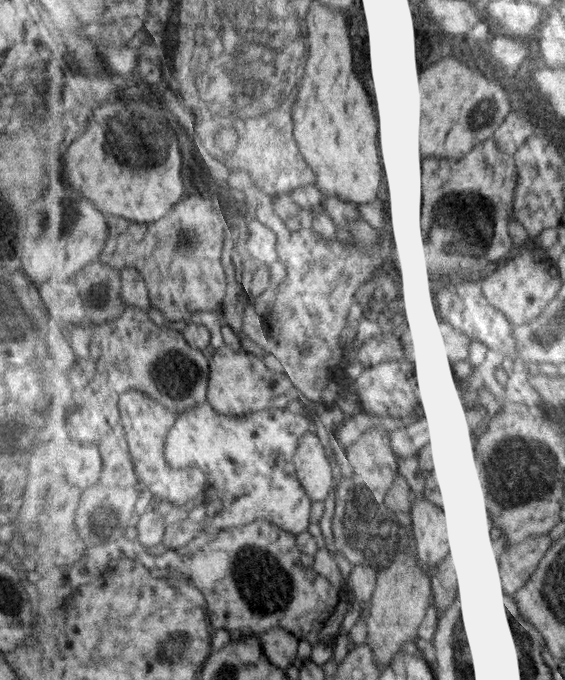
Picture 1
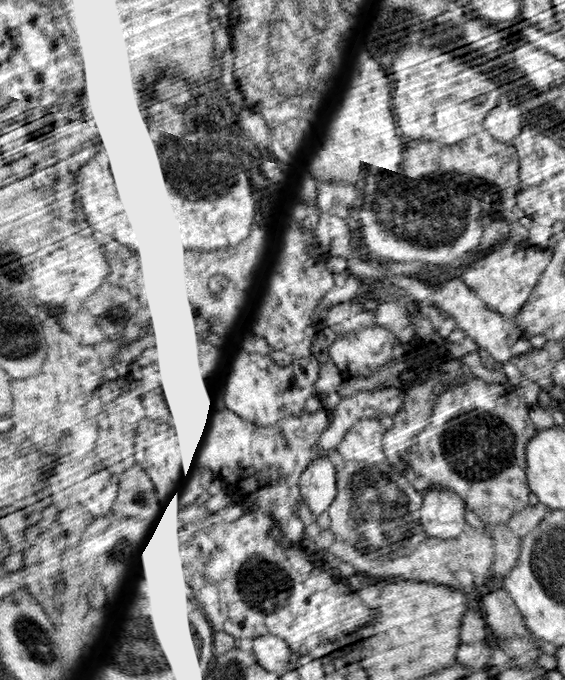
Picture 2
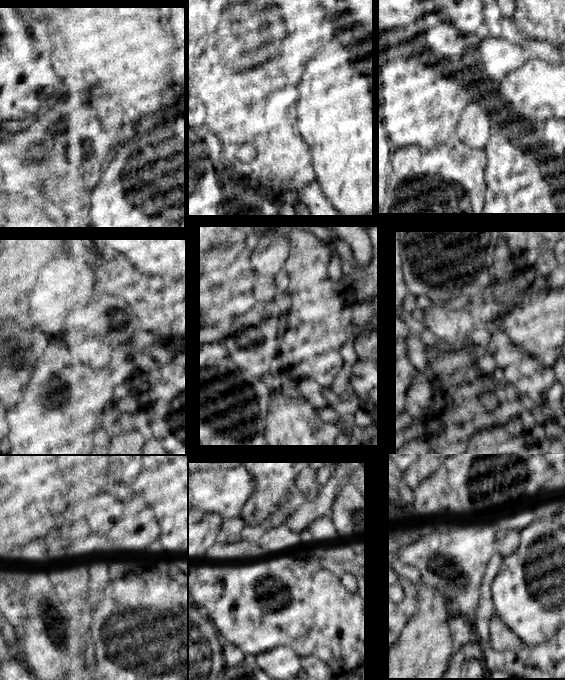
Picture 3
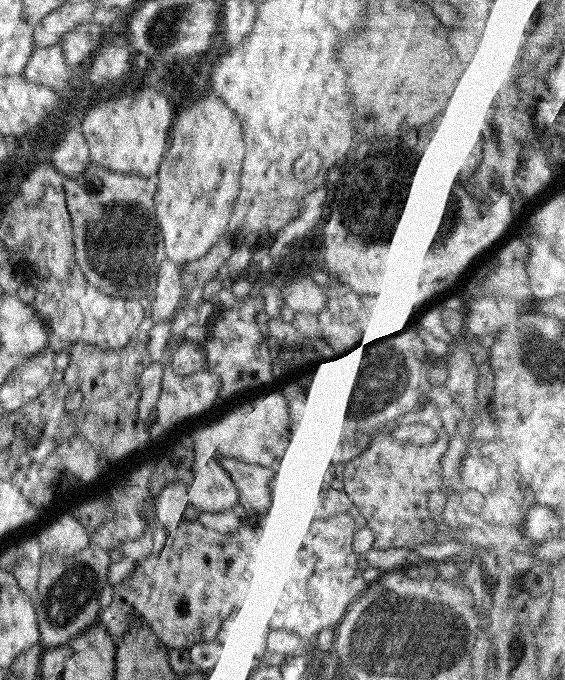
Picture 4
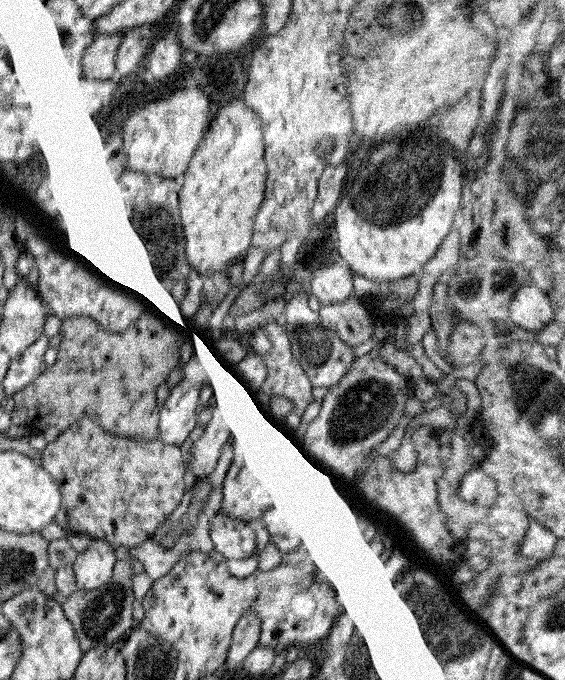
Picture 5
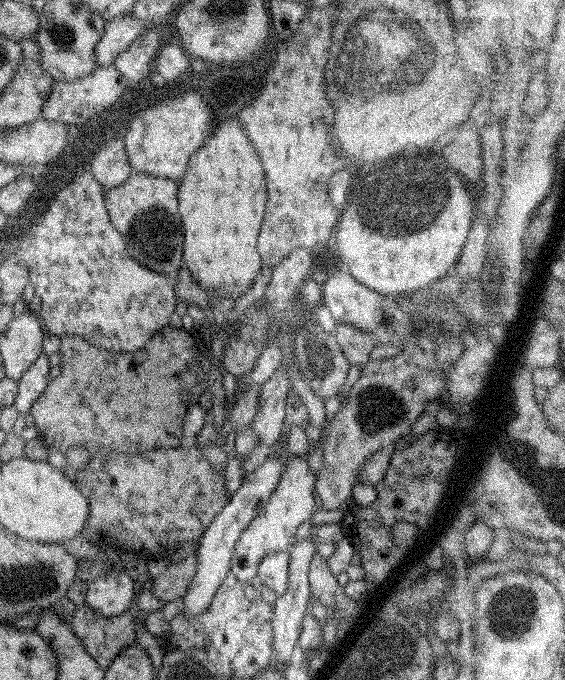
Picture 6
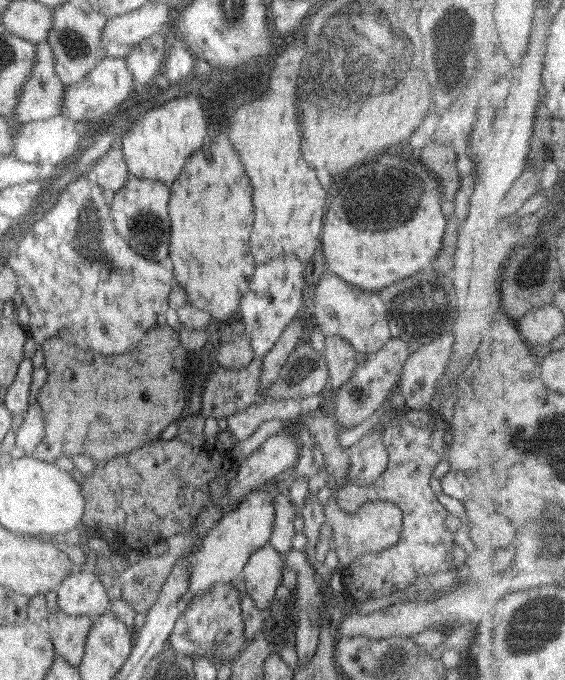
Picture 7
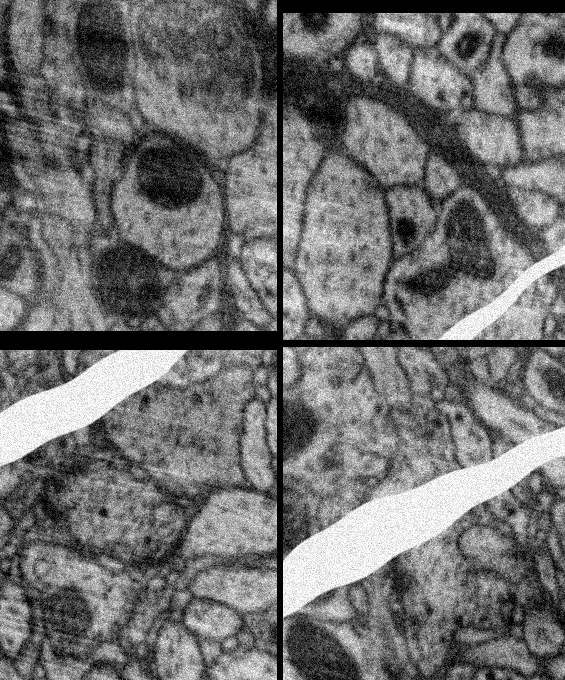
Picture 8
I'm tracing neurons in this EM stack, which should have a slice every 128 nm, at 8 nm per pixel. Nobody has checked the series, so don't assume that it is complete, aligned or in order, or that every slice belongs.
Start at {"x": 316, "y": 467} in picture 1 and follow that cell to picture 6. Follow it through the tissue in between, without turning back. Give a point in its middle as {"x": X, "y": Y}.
{"x": 274, "y": 569}

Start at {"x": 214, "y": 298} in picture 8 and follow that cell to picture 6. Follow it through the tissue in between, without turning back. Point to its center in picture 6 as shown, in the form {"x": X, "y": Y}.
{"x": 350, "y": 302}

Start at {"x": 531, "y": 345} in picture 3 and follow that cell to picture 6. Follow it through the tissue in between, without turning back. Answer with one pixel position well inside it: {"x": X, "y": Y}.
{"x": 21, "y": 345}

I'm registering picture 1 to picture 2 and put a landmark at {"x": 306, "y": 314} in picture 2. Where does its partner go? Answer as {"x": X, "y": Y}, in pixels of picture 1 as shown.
{"x": 319, "y": 354}

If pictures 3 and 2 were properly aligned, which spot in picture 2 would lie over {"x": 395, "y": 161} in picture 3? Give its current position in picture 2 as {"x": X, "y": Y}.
{"x": 406, "y": 159}

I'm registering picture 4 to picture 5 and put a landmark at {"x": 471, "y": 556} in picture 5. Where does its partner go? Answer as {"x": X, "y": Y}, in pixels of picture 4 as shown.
{"x": 471, "y": 539}

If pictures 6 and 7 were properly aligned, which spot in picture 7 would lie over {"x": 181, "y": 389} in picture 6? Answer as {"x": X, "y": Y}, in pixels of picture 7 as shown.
{"x": 168, "y": 382}

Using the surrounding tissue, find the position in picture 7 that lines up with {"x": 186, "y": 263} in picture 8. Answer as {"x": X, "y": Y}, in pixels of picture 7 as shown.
{"x": 362, "y": 290}

